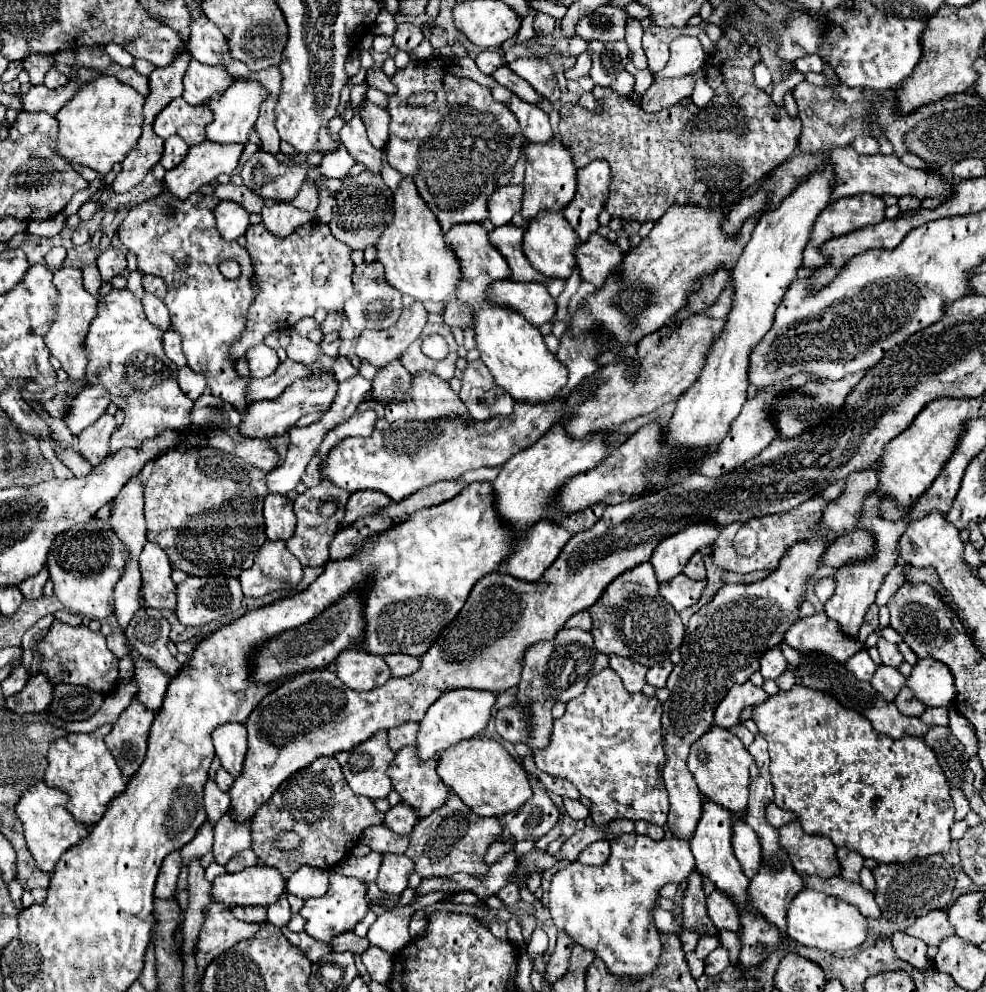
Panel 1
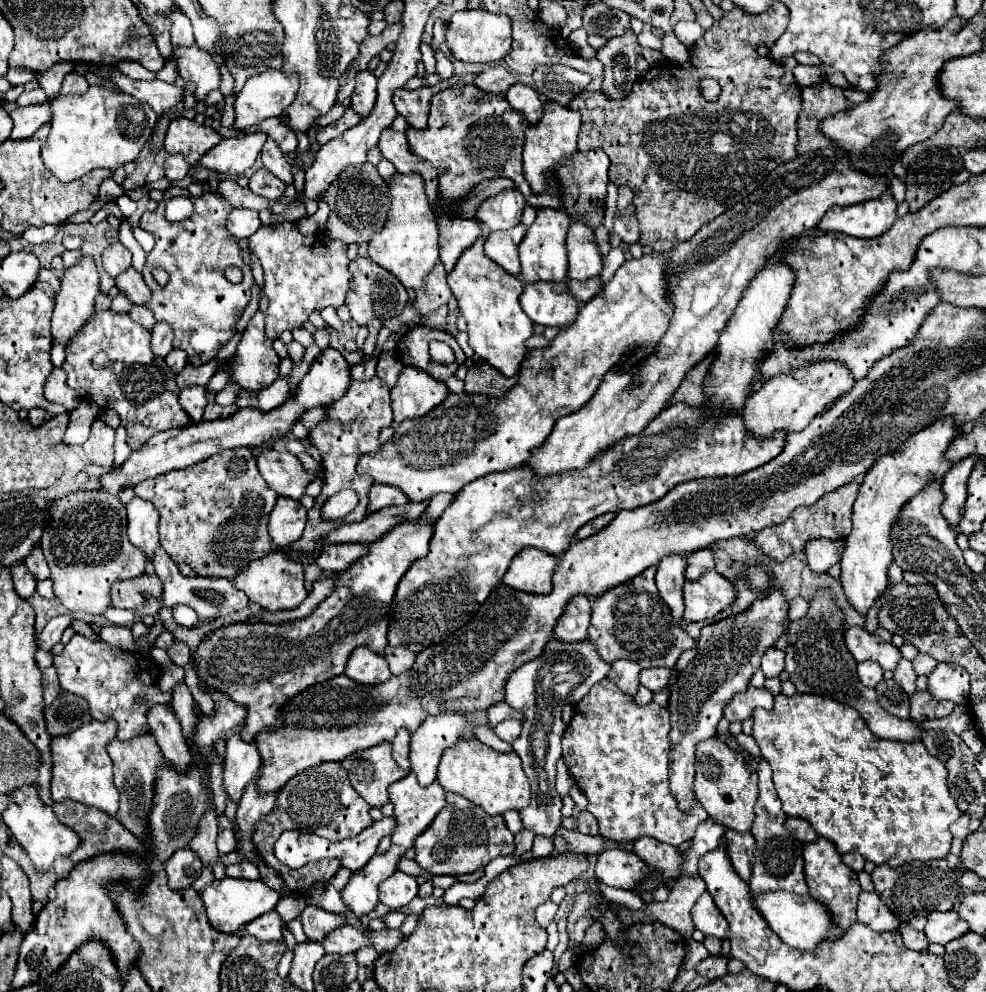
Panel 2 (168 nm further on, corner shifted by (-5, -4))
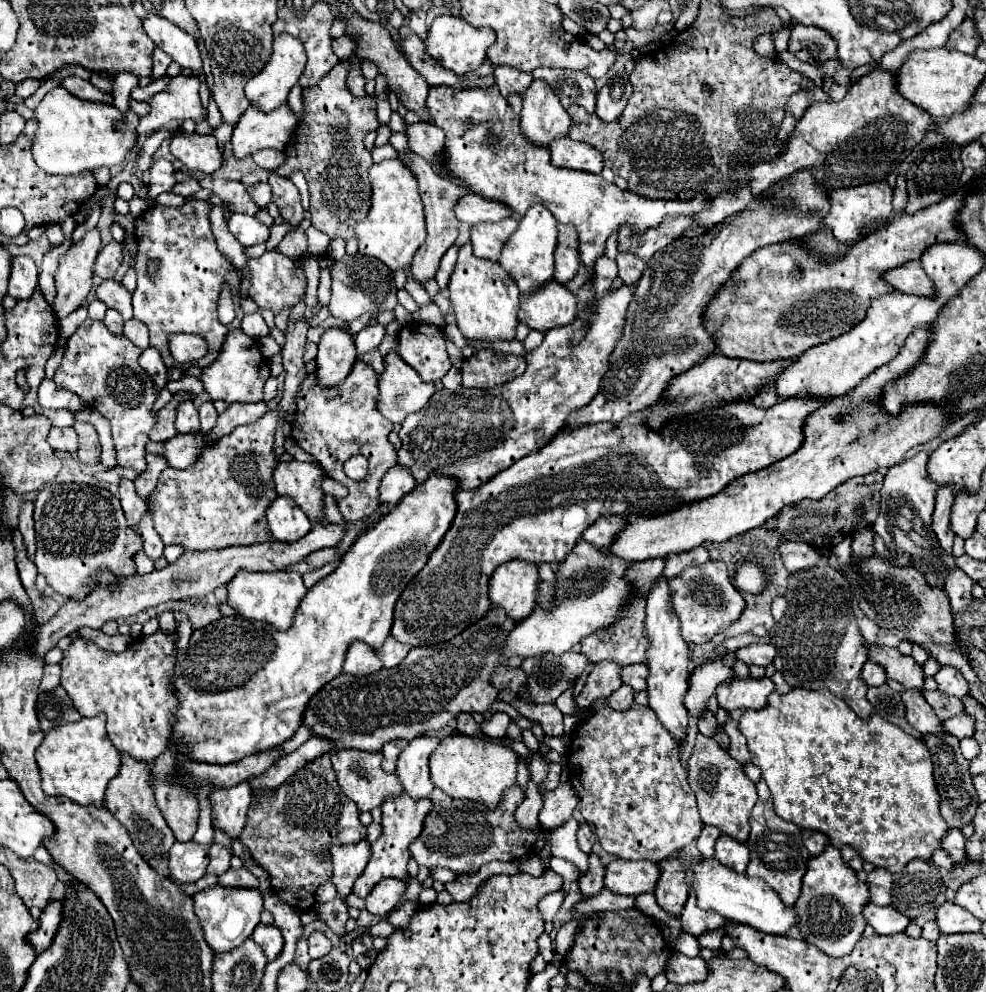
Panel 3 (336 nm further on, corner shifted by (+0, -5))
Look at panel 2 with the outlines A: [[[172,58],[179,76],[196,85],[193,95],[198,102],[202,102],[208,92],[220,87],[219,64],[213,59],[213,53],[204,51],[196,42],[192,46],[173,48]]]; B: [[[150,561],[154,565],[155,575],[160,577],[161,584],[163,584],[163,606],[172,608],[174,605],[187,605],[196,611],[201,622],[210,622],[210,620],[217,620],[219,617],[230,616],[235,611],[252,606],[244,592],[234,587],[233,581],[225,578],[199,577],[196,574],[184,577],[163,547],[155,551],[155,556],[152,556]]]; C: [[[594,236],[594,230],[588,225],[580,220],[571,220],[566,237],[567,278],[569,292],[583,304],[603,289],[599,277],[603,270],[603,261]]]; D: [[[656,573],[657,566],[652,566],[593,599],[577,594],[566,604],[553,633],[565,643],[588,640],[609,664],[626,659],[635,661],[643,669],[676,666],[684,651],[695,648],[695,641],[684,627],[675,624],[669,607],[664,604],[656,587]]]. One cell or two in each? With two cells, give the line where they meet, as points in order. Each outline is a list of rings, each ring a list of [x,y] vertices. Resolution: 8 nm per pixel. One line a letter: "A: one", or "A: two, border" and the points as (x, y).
A: one
B: one
C: two, border (598, 276), (591, 276), (585, 280), (568, 280)
D: two, border (592, 599), (590, 602), (590, 618), (586, 629), (587, 639)

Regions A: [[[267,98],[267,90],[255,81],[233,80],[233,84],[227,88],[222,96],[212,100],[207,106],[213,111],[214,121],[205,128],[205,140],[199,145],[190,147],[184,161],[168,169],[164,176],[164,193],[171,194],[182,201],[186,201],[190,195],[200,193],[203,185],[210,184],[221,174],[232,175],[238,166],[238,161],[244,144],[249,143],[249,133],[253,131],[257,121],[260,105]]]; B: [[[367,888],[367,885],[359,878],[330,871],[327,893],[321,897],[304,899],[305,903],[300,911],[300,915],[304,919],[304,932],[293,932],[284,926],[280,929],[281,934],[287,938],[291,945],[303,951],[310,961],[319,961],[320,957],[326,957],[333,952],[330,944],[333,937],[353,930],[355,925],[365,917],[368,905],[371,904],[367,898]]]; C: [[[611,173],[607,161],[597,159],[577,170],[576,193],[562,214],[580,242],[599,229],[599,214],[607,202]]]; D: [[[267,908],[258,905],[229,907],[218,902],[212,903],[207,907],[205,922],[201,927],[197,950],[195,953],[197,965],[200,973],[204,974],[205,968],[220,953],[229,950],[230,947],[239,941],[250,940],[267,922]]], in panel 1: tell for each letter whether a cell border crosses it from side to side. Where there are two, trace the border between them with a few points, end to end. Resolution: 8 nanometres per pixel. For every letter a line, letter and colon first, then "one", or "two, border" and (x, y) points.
A: two, border (206, 141), (225, 143), (243, 144)
B: two, border (303, 932), (318, 940), (329, 942)
C: one
D: two, border (230, 907), (230, 912), (237, 918), (248, 923), (263, 924)

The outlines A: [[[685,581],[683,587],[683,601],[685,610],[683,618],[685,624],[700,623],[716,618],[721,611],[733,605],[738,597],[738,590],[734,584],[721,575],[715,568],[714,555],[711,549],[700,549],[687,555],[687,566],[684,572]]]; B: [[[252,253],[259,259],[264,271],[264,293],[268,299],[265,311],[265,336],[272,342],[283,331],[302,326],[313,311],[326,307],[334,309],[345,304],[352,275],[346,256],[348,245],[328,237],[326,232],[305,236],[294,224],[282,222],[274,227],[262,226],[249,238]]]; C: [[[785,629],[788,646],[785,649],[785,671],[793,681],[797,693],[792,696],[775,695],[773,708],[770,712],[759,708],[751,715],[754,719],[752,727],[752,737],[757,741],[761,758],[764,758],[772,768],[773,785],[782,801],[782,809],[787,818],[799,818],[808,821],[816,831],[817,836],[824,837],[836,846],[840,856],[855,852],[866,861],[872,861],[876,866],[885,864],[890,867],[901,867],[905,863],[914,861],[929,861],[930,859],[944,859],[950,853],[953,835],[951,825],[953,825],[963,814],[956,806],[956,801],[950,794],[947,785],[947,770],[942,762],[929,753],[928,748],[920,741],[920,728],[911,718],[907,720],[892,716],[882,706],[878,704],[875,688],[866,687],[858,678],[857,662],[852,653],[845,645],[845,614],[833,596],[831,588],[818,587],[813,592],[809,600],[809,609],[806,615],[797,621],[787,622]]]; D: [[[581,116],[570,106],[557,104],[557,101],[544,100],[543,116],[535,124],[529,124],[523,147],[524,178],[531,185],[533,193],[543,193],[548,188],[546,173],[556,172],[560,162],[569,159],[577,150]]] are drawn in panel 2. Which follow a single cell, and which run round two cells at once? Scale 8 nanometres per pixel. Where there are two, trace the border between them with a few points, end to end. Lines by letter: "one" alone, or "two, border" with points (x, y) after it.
A: two, border (714, 568), (709, 568), (693, 580), (687, 580)
B: one
C: two, border (797, 693), (819, 694), (844, 702), (880, 737), (895, 740), (919, 738)
D: one

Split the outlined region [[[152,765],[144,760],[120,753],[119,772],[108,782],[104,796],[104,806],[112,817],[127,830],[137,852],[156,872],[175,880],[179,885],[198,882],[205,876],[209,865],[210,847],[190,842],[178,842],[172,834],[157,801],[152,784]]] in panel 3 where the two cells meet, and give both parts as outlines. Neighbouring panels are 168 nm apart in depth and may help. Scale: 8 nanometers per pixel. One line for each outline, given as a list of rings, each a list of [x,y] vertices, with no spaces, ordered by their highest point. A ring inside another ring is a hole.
[[[121,752],[119,772],[108,782],[104,796],[104,806],[111,812],[112,817],[115,817],[127,830],[138,854],[156,872],[169,877],[168,854],[174,842],[176,842],[176,838],[172,834],[167,821],[163,818],[161,810],[157,807],[152,781],[153,774],[150,763]]]
[[[174,842],[168,854],[169,877],[179,885],[198,882],[209,865],[210,847],[190,842]]]

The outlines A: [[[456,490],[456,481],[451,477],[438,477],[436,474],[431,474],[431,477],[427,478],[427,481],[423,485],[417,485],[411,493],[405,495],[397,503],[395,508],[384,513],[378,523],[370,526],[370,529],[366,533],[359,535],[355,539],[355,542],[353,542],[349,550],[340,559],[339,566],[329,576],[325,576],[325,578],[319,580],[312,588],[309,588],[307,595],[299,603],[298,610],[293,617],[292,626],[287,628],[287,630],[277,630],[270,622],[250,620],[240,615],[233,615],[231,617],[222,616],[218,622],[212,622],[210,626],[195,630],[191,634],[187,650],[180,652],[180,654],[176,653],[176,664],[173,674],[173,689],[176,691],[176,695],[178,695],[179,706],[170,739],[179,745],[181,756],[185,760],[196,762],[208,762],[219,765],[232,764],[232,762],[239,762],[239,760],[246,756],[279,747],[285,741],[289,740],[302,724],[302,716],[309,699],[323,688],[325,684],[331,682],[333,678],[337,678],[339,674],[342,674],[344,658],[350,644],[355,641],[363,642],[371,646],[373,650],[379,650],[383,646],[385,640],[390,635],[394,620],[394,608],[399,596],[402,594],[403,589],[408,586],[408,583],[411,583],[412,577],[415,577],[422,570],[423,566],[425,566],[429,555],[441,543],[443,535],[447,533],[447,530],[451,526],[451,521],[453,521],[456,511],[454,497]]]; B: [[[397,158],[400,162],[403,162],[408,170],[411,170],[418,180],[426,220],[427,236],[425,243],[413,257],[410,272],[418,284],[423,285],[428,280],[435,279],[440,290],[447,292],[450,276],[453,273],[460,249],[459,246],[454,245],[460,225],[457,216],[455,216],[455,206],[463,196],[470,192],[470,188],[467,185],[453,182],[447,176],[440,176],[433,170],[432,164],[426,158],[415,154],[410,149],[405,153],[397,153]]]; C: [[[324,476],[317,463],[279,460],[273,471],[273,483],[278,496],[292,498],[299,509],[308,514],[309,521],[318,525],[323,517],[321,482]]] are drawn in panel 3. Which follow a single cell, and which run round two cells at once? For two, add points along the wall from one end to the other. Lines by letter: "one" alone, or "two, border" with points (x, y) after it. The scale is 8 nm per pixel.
A: one
B: two, border (453, 245), (441, 256), (435, 272), (435, 278)
C: one

